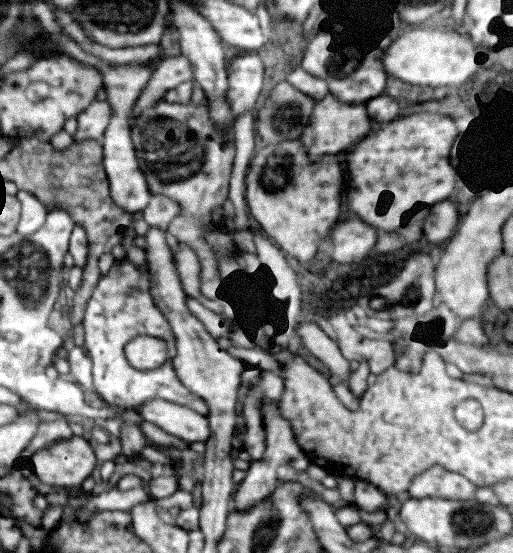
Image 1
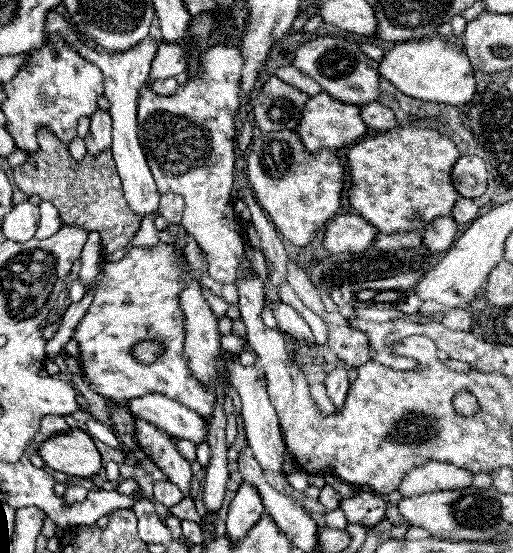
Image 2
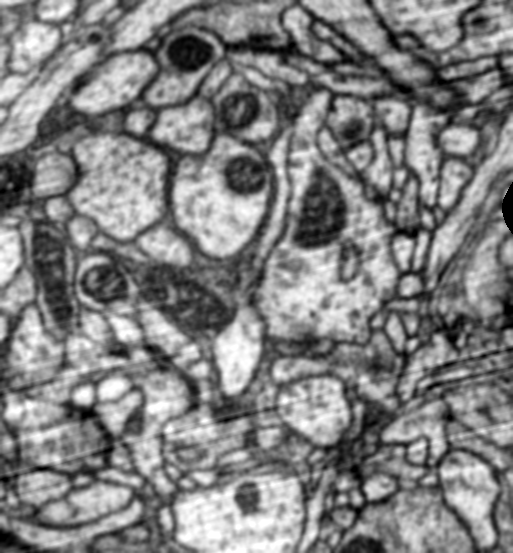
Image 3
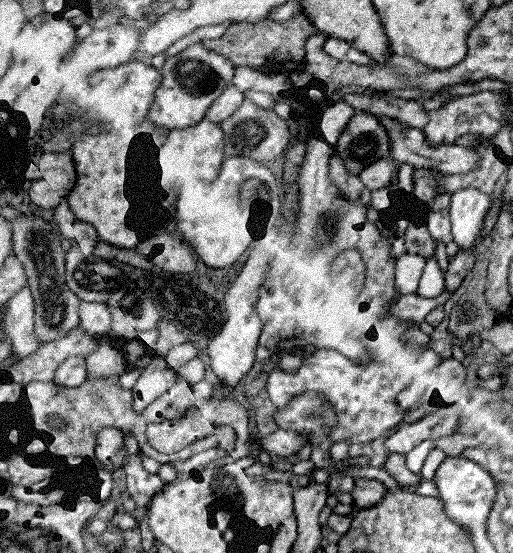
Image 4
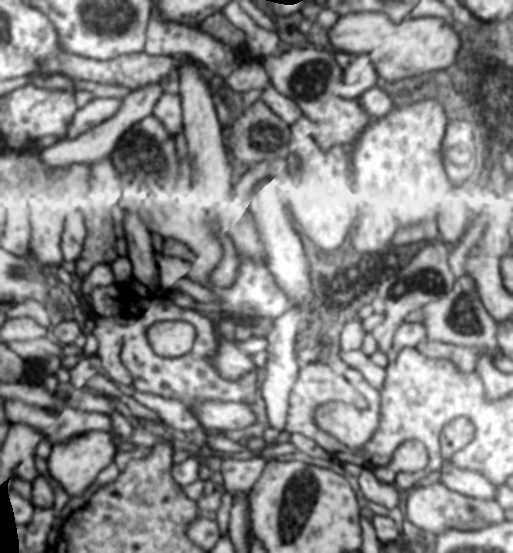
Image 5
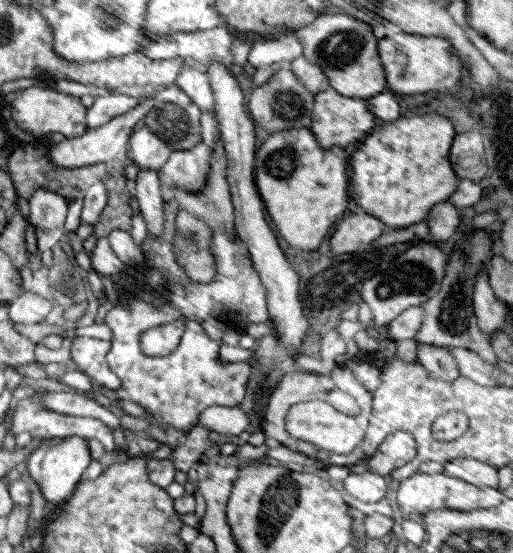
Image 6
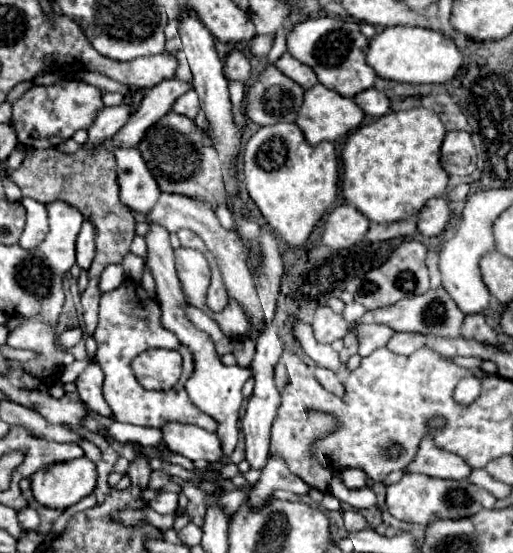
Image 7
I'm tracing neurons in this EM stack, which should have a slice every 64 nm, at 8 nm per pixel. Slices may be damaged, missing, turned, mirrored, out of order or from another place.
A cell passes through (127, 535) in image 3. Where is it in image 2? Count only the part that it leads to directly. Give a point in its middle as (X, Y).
(332, 543)

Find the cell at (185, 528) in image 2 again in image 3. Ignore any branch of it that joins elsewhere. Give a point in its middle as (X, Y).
(344, 517)

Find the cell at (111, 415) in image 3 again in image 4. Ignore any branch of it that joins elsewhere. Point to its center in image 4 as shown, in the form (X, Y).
(128, 379)

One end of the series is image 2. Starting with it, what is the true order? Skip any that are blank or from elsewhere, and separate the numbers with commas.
2, 1, 7, 5, 6, 4, 3

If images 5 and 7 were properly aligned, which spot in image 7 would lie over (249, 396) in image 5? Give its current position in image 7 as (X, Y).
(231, 428)

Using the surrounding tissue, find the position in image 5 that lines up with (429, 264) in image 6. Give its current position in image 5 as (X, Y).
(439, 265)

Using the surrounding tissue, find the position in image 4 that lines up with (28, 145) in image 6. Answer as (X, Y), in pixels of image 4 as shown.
(487, 147)

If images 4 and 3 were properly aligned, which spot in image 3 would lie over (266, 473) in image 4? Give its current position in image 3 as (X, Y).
(275, 464)

